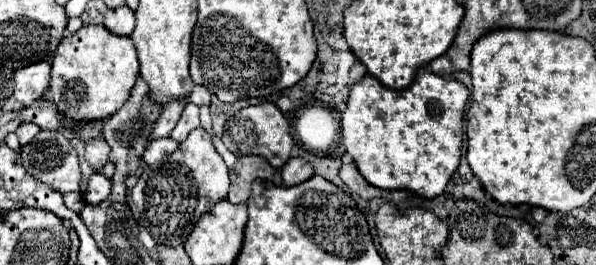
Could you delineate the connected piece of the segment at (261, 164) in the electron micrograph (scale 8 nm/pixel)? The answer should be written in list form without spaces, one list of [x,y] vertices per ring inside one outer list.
[[[246,156],[246,158],[238,158],[234,168],[230,168],[230,192],[228,192],[228,200],[232,204],[240,204],[246,202],[250,196],[250,188],[252,182],[256,178],[268,180],[276,186],[282,186],[282,176],[278,170],[274,170],[262,156]]]

